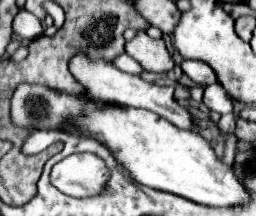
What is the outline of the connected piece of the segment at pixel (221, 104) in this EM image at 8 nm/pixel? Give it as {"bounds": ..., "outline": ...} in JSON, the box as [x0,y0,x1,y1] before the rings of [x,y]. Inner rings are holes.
{"bounds":[202,84,232,114],"outline":[[[210,84],[204,88],[204,100],[202,100],[210,110],[218,114],[230,114],[232,112],[232,100],[226,94],[226,90],[220,84]]]}

